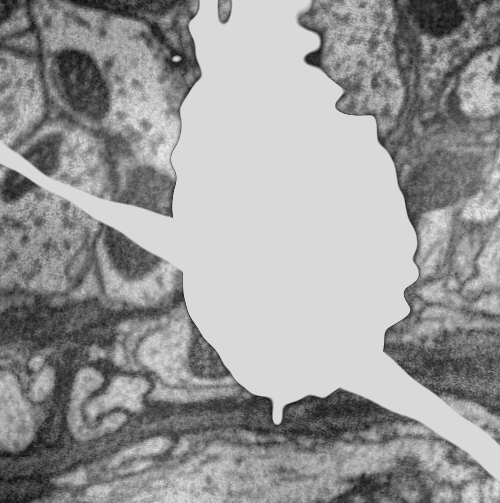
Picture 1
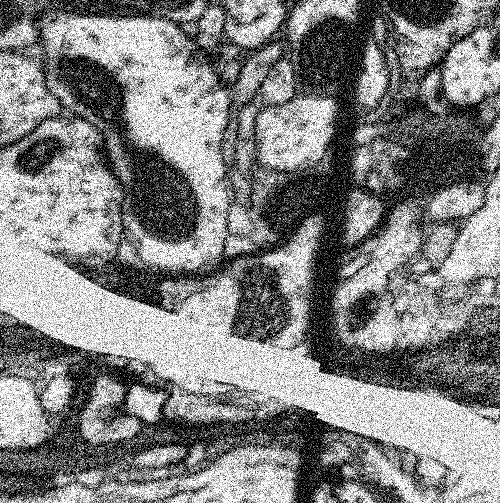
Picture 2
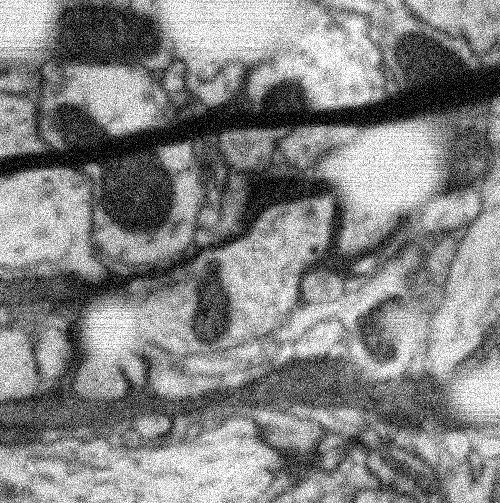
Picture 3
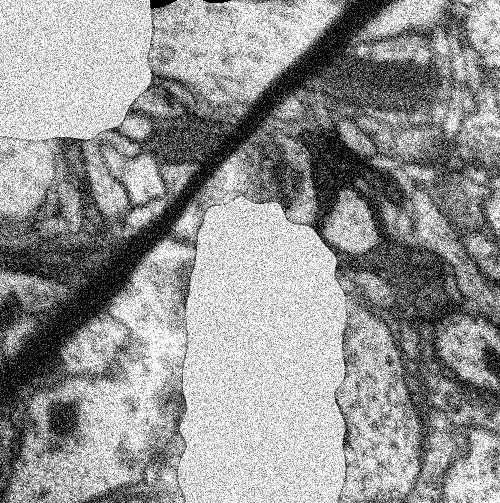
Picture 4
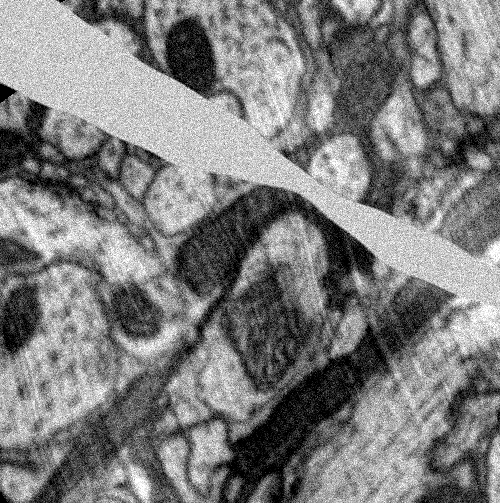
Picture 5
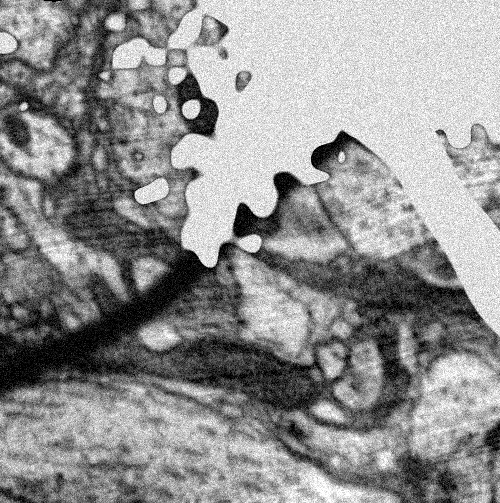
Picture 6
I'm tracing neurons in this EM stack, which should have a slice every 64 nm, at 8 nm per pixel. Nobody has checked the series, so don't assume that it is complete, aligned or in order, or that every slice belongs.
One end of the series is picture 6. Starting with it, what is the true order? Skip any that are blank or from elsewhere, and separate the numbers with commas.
6, 4, 5, 1, 2, 3

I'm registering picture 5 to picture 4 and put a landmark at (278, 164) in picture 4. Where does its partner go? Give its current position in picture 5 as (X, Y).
(304, 295)

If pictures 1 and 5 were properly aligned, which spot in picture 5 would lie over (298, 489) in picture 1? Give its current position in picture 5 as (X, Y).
(412, 413)

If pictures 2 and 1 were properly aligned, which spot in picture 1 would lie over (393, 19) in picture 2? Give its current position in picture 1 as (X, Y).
(414, 38)

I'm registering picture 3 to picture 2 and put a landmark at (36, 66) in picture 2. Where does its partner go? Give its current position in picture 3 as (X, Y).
(27, 110)

